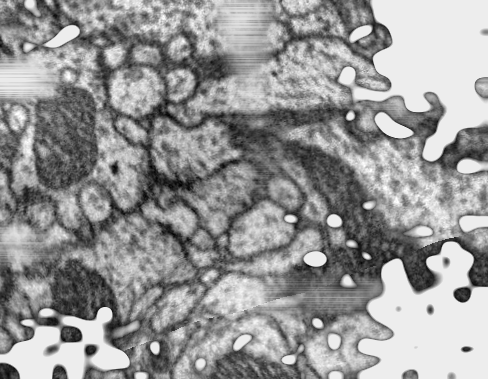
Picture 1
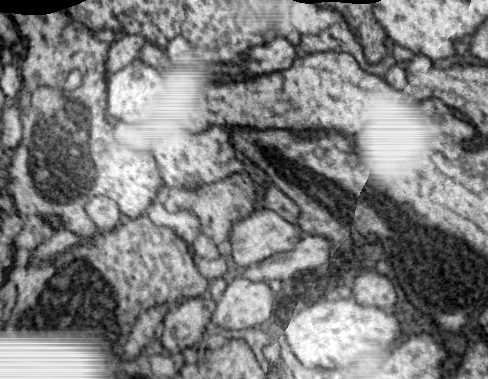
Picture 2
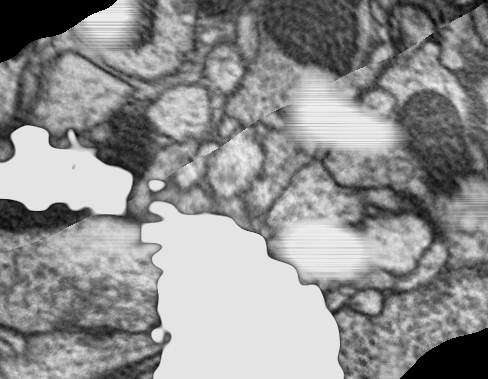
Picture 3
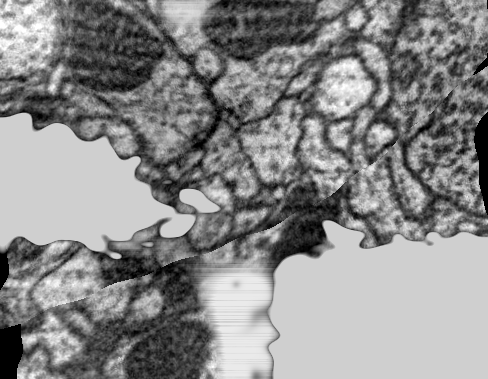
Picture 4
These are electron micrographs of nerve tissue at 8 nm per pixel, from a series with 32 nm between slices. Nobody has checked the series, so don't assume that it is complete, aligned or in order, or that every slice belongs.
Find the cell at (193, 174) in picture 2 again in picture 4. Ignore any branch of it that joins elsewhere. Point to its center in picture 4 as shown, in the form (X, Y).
(270, 144)

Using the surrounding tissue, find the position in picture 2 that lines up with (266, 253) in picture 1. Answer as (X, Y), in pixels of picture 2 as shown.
(271, 260)

